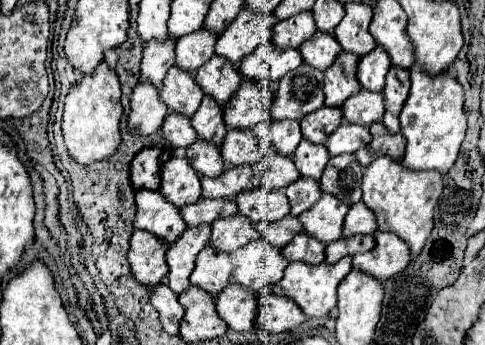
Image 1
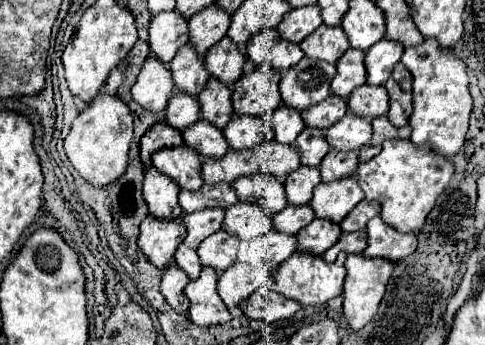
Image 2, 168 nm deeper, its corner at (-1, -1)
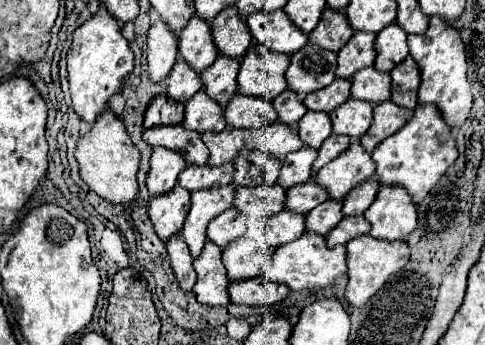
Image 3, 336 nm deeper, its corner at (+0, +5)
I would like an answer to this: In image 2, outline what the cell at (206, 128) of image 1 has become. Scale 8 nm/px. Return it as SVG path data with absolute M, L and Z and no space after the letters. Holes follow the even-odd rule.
M210 79L206 85L206 91L198 95L202 119L212 123L218 129L224 129L232 117L230 95L232 91L226 85L220 85L216 79Z

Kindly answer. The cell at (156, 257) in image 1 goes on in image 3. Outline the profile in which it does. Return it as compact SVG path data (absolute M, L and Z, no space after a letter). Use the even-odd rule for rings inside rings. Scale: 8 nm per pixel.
M175 185L169 193L151 197L149 201L149 217L157 229L157 235L167 241L171 235L183 229L183 221L189 213L191 201L189 191L181 185Z

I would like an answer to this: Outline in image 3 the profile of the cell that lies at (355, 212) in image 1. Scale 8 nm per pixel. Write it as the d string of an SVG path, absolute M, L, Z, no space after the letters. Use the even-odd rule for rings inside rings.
M367 179L361 185L357 185L355 189L349 191L349 195L345 195L343 199L343 215L361 215L367 211L367 207L375 201L377 197L377 189L379 183L375 179Z

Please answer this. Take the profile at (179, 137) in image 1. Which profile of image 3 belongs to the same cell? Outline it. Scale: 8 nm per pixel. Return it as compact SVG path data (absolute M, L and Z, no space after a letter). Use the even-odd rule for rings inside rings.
M177 59L177 63L173 65L173 69L167 77L167 85L169 85L167 95L171 99L179 99L179 101L193 97L193 93L197 93L203 87L199 73L193 71L191 65L185 65L185 61L181 61L181 59Z

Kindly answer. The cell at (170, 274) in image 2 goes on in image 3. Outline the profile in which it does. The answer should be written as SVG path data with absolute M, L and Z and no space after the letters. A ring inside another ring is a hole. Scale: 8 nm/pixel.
M175 233L173 237L167 239L167 253L171 257L171 265L173 265L173 271L177 275L177 281L181 285L181 289L185 291L191 291L193 285L195 285L195 273L193 273L193 257L189 253L189 247L183 239L181 233Z

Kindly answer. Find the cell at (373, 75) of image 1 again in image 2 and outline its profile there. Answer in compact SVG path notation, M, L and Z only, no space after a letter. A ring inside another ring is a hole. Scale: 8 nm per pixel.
M382 39L370 51L366 53L366 73L368 73L368 85L384 85L390 75L394 65L400 61L404 53L404 47L400 43Z

